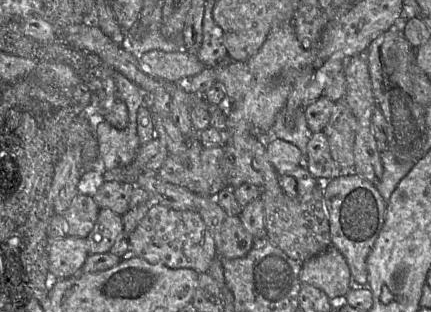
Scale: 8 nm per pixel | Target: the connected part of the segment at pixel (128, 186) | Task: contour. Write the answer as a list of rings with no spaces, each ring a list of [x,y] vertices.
[[[107,181],[93,190],[92,196],[100,208],[109,208],[123,215],[130,208],[129,201],[133,188],[134,184],[129,182]]]

